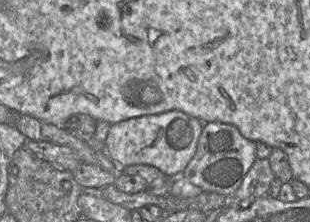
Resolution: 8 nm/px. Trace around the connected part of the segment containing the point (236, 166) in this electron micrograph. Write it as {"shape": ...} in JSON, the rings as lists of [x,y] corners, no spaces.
{"shape":[[[217,121],[203,122],[196,152],[180,177],[203,191],[233,197],[256,159],[256,142],[244,137],[236,126]]]}

